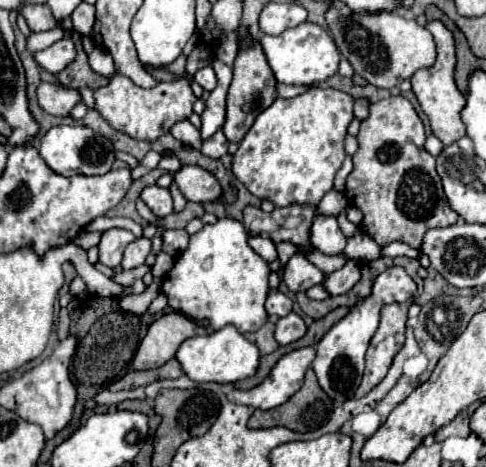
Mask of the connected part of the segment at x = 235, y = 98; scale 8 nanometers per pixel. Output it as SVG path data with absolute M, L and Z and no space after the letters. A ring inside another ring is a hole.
M260 45L242 47L236 55L236 61L234 61L234 79L230 83L228 103L226 103L226 121L222 127L228 141L240 143L244 139L246 131L252 127L258 113L272 105L272 101L276 99L274 85L276 85L276 79L274 79L272 69L268 67L268 61L262 53L262 47Z

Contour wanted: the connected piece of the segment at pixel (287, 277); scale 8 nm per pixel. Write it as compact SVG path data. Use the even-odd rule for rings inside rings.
M294 255L284 267L284 283L290 291L306 291L312 285L322 285L324 283L324 273L314 267L304 255Z

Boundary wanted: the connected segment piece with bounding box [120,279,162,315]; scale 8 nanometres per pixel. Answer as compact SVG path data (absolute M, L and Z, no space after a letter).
M154 279L152 285L148 285L144 293L122 297L122 299L120 299L120 307L122 307L124 311L130 311L130 313L136 313L136 315L142 315L142 313L148 309L148 305L152 303L152 299L160 293L160 285L162 285L162 281L160 281L160 279Z

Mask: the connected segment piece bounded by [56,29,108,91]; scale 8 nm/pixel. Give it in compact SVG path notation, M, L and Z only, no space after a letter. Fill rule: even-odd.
M64 29L64 37L68 37L74 47L76 47L76 59L74 63L70 63L70 67L62 69L56 77L60 81L60 85L64 87L72 87L72 89L80 89L80 87L88 87L92 91L96 91L98 87L104 87L108 83L106 77L94 73L88 65L88 55L84 51L84 45L82 45L82 37L76 29Z

